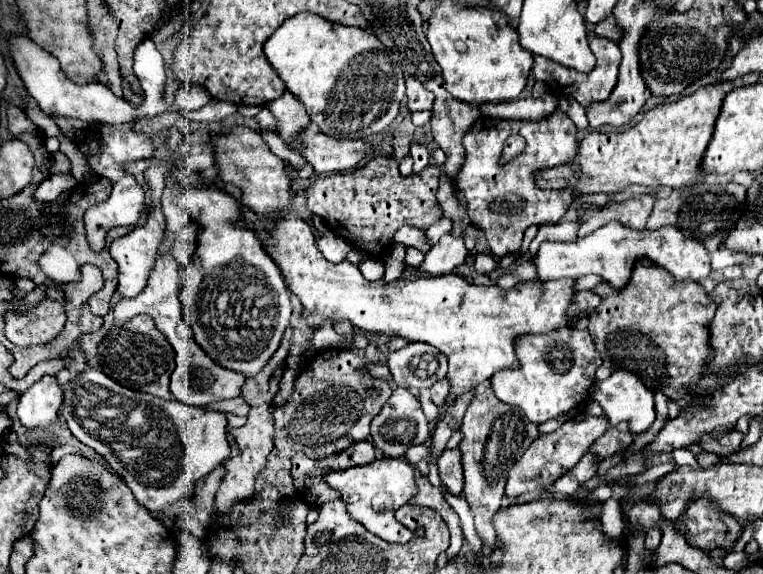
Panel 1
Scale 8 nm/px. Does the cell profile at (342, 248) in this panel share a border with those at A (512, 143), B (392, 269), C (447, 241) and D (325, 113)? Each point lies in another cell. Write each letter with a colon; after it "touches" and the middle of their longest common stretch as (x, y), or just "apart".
A: apart
B: apart
C: apart
D: apart

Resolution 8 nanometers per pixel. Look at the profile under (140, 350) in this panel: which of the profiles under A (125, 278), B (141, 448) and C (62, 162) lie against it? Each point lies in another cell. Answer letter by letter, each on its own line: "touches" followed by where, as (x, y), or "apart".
A: apart
B: touches (131, 388)
C: apart

